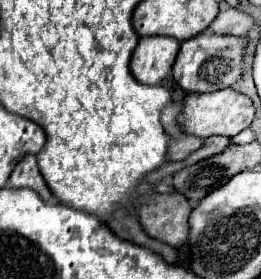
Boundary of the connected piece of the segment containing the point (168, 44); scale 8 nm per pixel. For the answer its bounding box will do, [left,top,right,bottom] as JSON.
[130,37,180,85]

